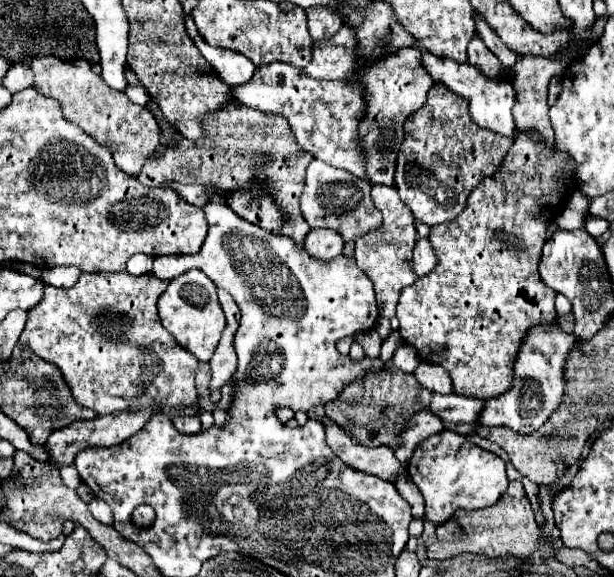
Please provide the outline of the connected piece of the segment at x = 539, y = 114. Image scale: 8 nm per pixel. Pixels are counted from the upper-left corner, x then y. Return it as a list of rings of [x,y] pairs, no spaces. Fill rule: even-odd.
[[[521,57],[513,67],[511,67],[511,81],[517,91],[517,103],[513,107],[513,117],[517,131],[537,131],[543,141],[553,147],[555,137],[553,137],[553,127],[549,123],[549,103],[547,103],[547,85],[553,75],[563,75],[567,61],[551,61],[543,57]]]

